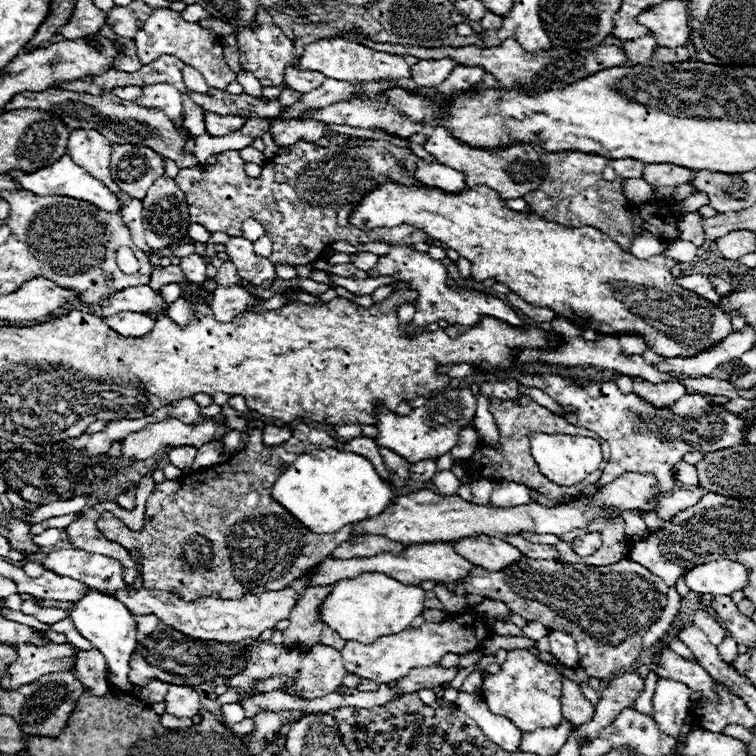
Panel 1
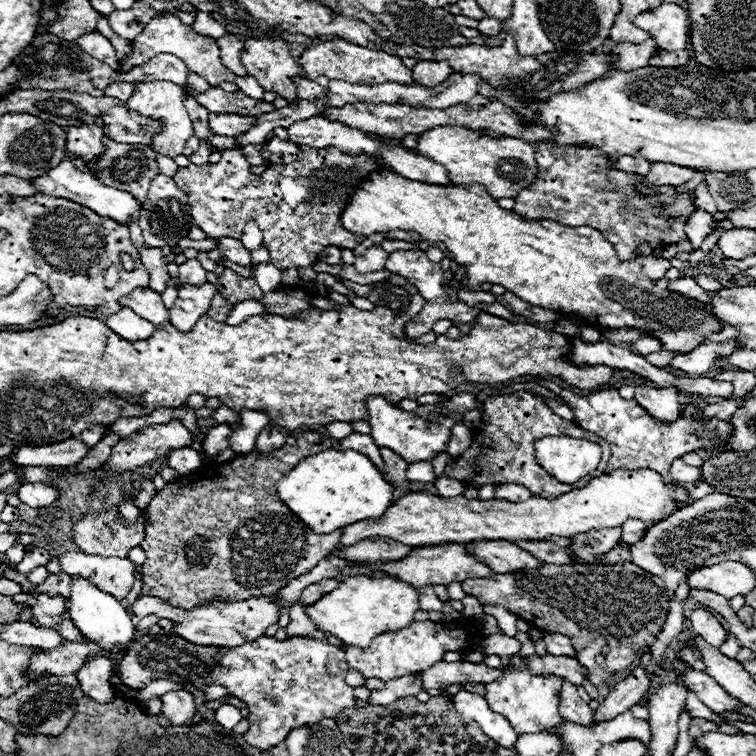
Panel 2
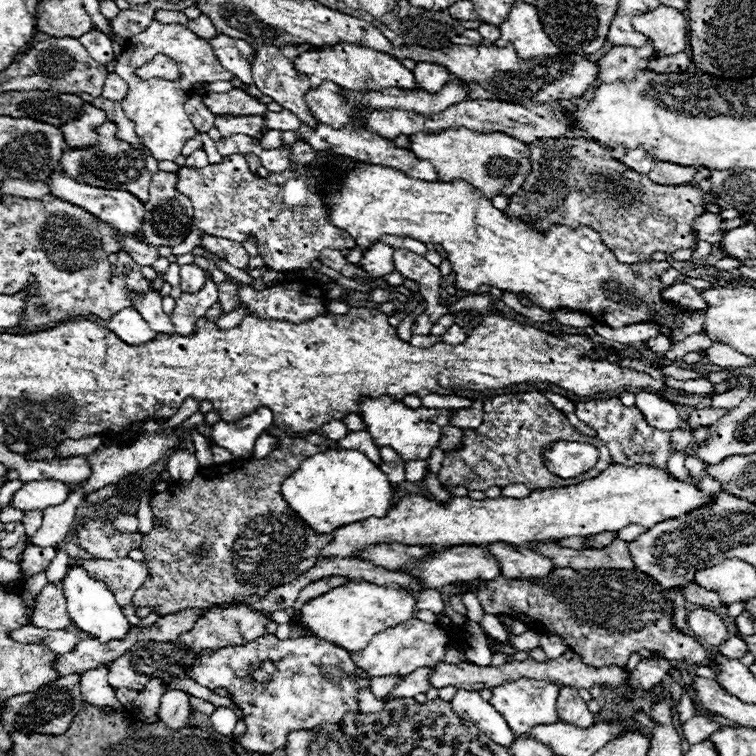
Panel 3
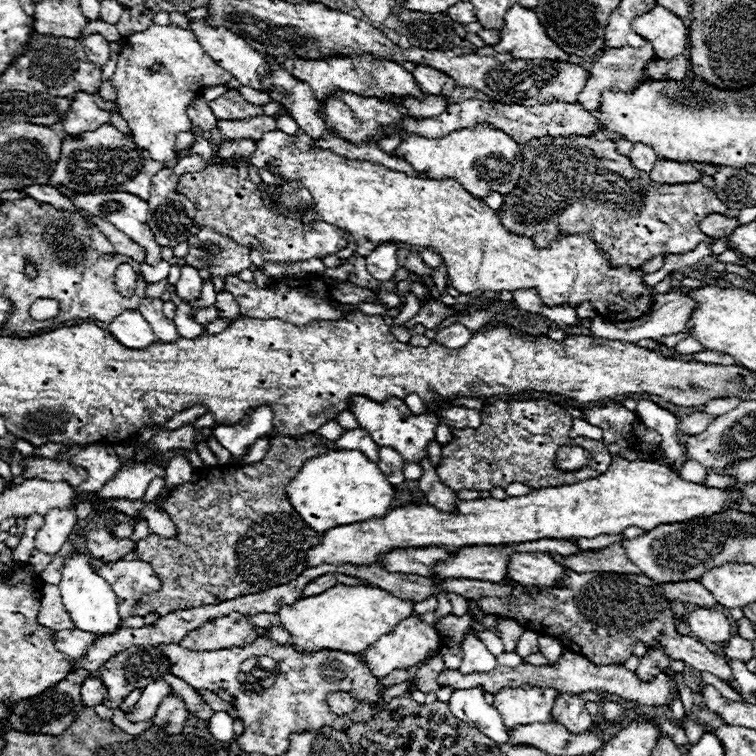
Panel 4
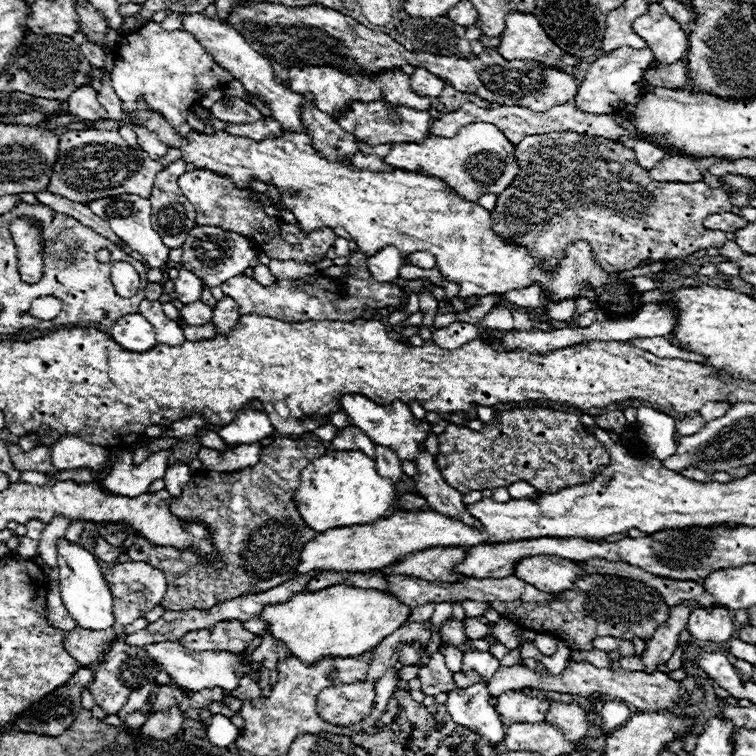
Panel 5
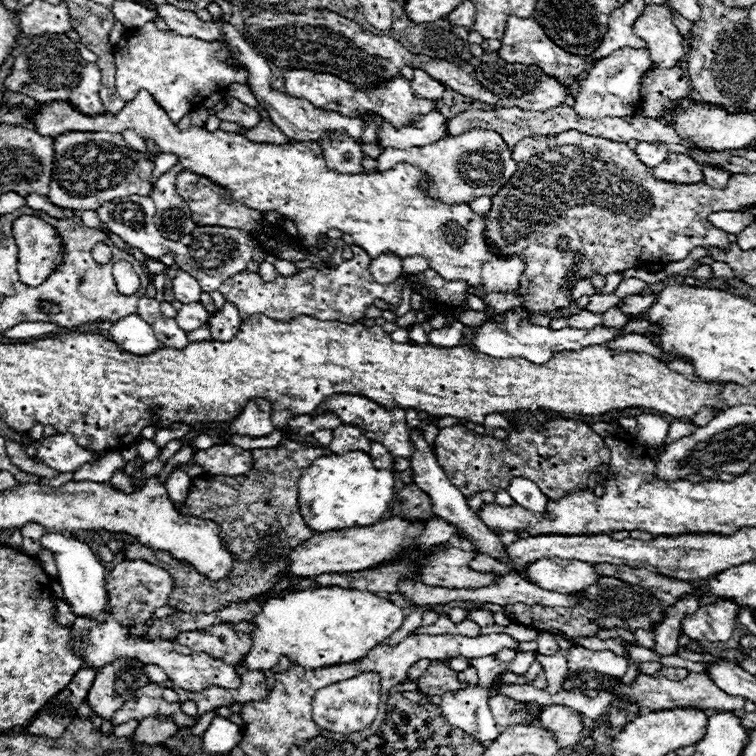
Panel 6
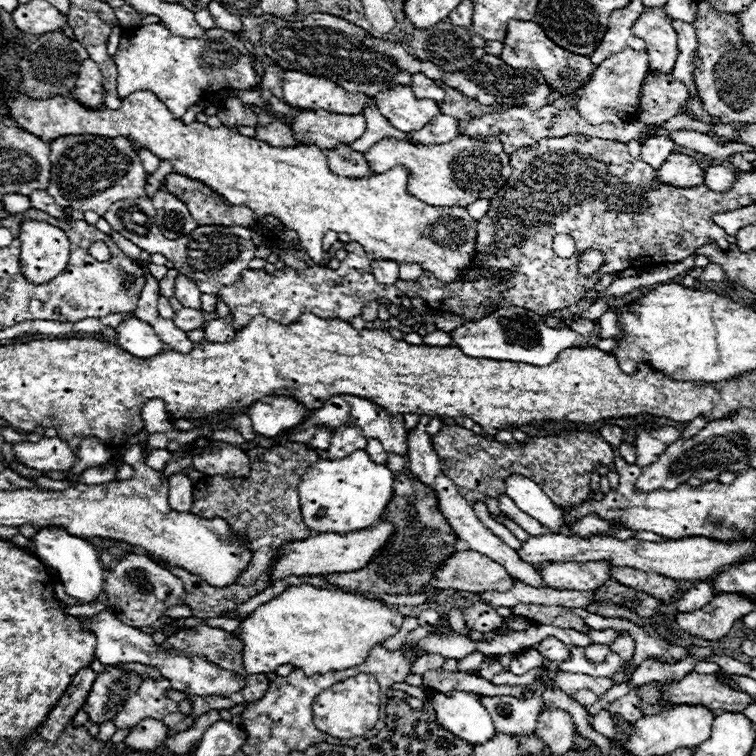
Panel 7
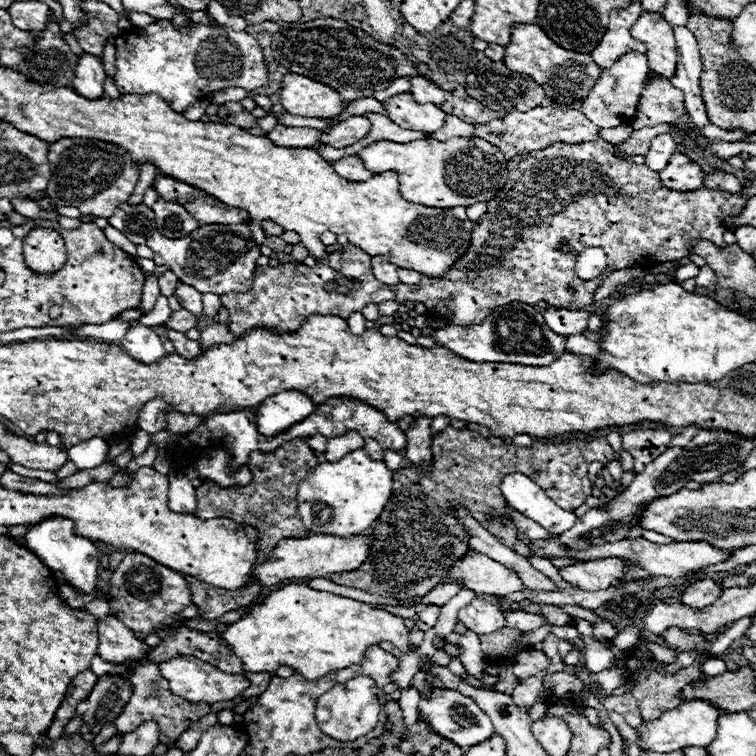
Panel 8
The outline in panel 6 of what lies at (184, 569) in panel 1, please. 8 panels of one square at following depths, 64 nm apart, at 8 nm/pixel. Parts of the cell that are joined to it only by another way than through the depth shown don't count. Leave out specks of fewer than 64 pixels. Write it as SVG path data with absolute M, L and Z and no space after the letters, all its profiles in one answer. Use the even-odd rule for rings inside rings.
M286 438L276 448L258 448L252 470L242 476L214 476L204 472L202 476L192 478L186 502L182 506L176 506L176 510L186 516L214 520L220 526L222 546L226 546L234 558L234 568L230 570L228 578L212 582L196 572L190 564L182 564L180 560L176 560L170 552L152 550L136 540L126 548L124 556L130 560L146 560L170 572L170 576L174 578L174 590L170 594L168 606L184 612L208 614L232 602L248 600L268 592L282 578L290 578L290 550L314 536L314 530L310 530L300 516L296 492L302 468L310 466L312 460L316 460L318 456L324 456L324 450L318 444Z

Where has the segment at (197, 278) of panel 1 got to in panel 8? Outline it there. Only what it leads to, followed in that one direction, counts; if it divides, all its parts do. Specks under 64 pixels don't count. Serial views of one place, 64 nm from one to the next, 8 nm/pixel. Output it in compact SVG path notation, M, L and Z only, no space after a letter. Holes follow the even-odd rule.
M178 282L174 296L180 300L182 308L190 310L196 316L202 316L202 294L194 286L184 284L184 282Z

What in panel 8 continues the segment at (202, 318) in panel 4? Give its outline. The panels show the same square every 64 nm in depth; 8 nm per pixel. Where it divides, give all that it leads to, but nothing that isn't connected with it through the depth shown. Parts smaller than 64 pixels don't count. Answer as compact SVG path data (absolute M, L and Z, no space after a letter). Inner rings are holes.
M182 308L178 312L172 312L172 316L166 322L166 326L174 328L174 330L180 330L180 332L188 332L188 330L192 330L192 328L198 326L198 318L192 312L188 312L188 310Z

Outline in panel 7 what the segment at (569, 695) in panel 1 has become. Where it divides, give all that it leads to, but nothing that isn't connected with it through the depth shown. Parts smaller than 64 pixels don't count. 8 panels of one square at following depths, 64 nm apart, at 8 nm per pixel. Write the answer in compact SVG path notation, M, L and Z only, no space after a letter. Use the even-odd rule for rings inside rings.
M546 708L538 716L536 734L542 736L542 740L546 740L550 744L550 750L554 754L566 754L568 750L572 750L576 726L574 726L572 716L566 710Z

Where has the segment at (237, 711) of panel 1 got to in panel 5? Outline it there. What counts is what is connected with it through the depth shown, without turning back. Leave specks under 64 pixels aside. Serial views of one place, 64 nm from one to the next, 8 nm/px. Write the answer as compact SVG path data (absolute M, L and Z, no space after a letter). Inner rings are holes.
M214 714L210 718L206 734L208 734L208 740L216 746L230 746L240 736L236 726L230 722L230 718L222 716L222 714Z

